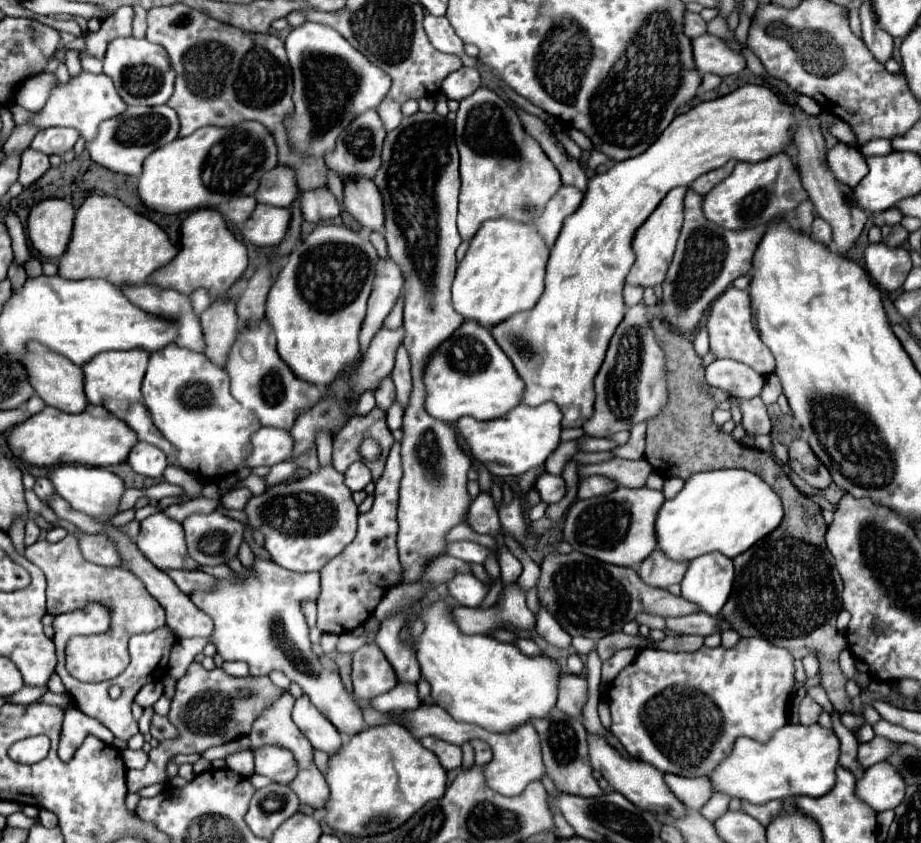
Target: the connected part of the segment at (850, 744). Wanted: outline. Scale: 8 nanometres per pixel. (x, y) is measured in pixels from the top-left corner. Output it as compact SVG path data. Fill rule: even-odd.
M836 710L834 712L836 713L831 714L831 720L833 730L840 740L839 764L850 770L858 781L864 773L864 769L858 764L856 759L859 743L853 732L839 721L840 714Z

